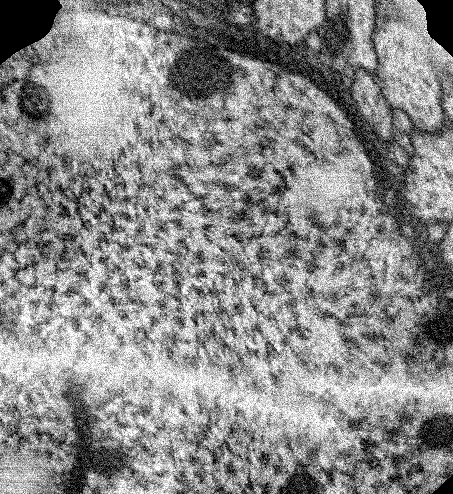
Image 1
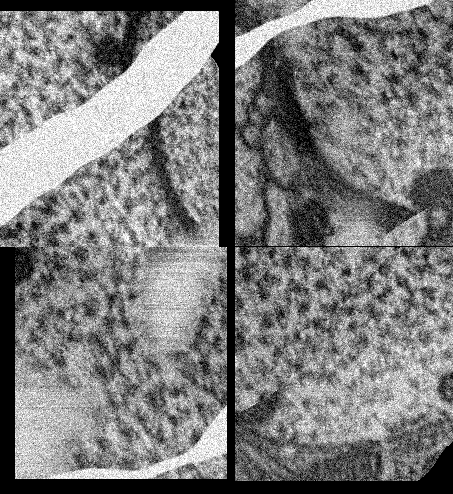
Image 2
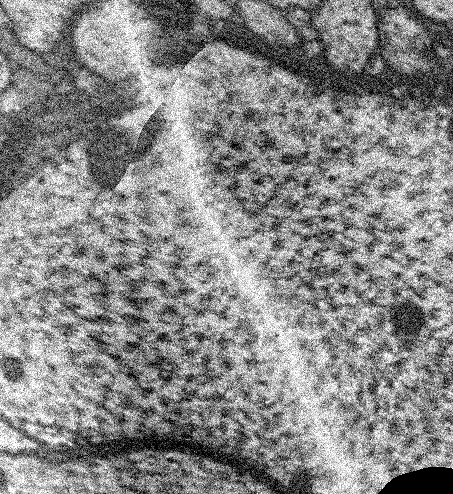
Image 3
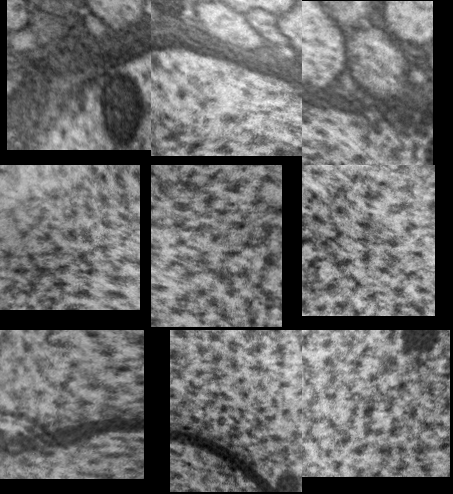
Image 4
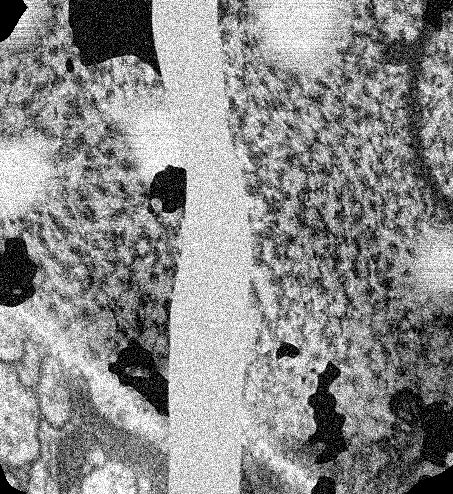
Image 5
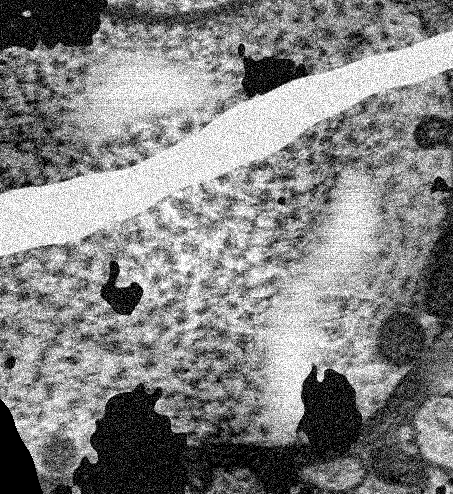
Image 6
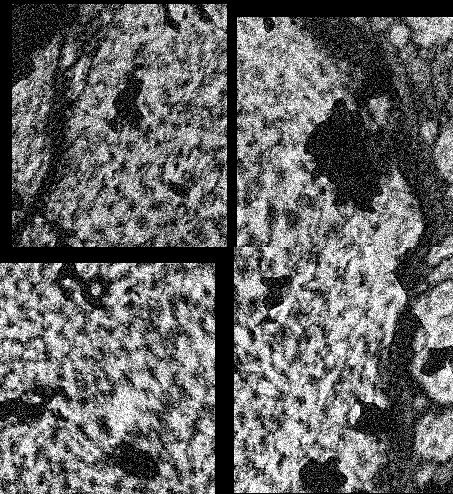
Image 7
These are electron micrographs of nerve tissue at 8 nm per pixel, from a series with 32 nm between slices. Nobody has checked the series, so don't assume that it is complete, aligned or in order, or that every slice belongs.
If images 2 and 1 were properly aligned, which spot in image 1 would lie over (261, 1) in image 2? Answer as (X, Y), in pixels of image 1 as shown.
(394, 243)

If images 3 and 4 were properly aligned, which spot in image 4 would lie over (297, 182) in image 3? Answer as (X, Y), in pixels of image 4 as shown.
(277, 183)

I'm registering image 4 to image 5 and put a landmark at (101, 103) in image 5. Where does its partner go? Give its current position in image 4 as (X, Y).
(363, 245)

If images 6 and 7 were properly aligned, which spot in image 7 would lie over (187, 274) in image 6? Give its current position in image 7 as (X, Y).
(204, 293)

